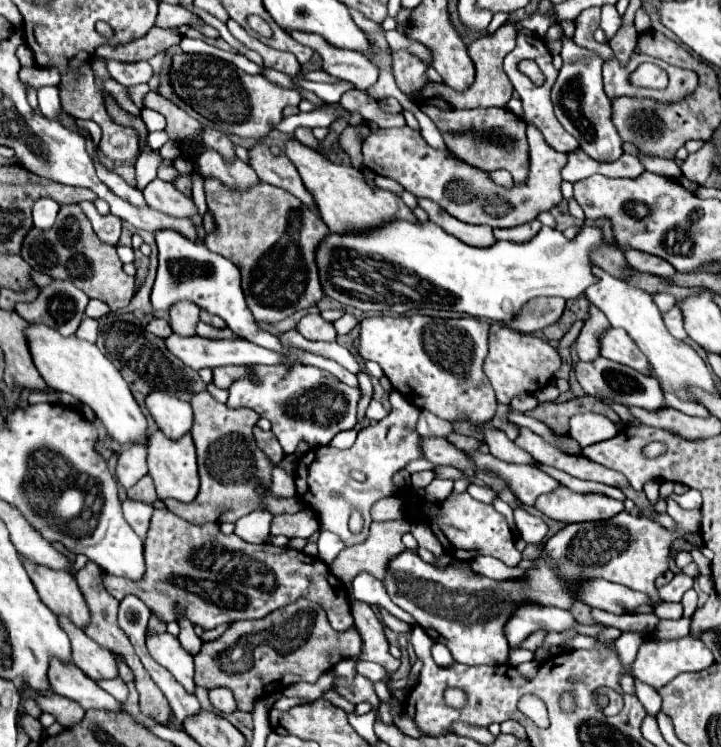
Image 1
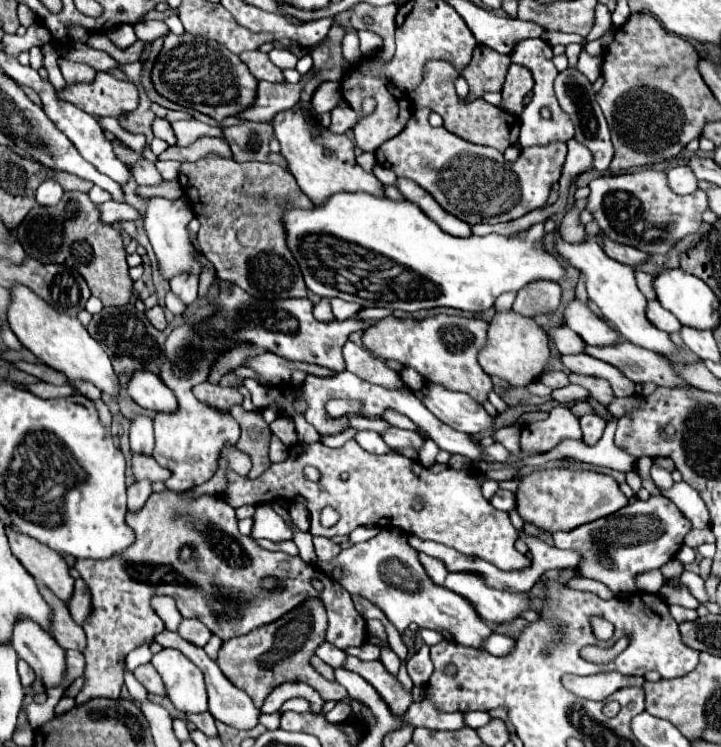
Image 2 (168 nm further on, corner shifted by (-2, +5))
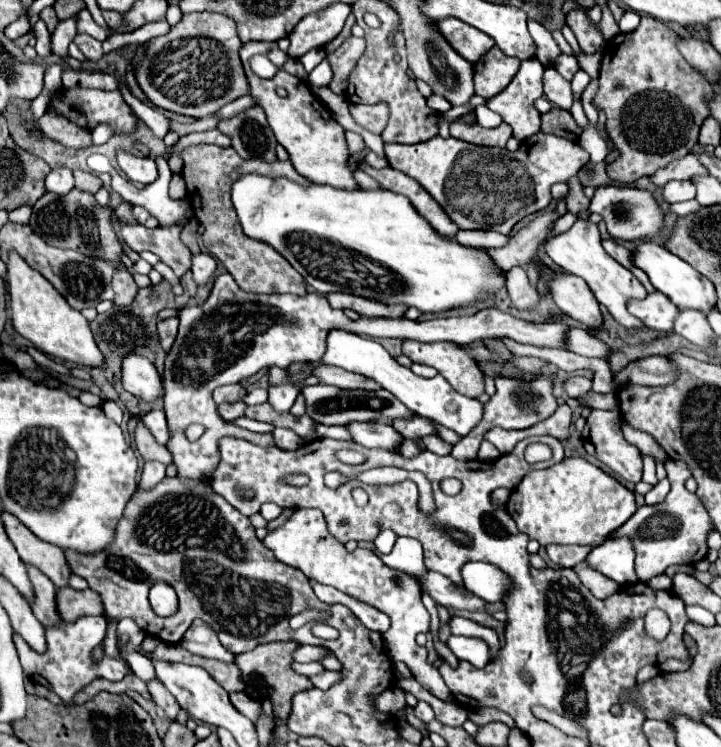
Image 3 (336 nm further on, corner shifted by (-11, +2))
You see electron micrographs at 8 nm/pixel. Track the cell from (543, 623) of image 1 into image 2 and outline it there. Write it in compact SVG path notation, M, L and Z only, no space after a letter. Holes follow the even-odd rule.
M448 573L444 587L466 597L484 621L514 621L528 609L528 593L508 593L486 587L484 579L474 573Z

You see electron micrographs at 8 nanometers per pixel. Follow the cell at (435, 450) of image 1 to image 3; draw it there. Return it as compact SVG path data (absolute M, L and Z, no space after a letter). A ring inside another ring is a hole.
M351 422L347 424L349 432L353 434L355 442L359 442L365 448L383 448L393 450L401 446L403 436L389 424L379 422Z

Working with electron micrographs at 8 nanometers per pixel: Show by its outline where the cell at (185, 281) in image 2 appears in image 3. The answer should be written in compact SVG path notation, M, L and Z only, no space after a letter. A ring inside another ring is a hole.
M207 252L195 254L193 256L193 266L191 266L191 274L193 274L195 284L205 286L207 280L213 276L215 268L217 268L217 262L215 262L215 258L211 258L211 254L207 254Z

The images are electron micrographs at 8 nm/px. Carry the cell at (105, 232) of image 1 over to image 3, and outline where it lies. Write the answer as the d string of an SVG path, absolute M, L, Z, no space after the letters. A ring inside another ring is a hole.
M133 206L133 218L135 218L139 224L147 226L147 228L155 228L155 226L157 226L157 220L155 220L155 218L145 210L145 208Z

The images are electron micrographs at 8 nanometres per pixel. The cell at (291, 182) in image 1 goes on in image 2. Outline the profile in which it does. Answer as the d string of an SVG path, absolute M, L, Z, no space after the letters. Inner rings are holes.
M244 121L242 125L232 125L222 129L224 139L228 141L234 161L266 161L286 167L286 159L280 153L272 153L268 149L268 141L272 139L270 123L252 123Z

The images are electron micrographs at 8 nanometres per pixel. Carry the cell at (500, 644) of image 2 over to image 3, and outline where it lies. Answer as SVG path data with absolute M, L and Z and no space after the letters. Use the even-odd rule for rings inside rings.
M449 636L447 646L453 654L461 660L471 662L475 668L485 668L489 662L489 648L487 642L481 638L467 638L467 636Z

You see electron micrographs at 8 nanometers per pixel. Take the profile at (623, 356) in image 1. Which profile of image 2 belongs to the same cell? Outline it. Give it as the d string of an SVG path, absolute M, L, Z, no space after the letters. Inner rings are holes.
M576 297L564 307L564 319L566 325L572 331L576 331L588 345L602 347L602 345L614 345L614 341L618 341L618 333L610 329L604 319L596 317L590 311L590 307L578 301Z

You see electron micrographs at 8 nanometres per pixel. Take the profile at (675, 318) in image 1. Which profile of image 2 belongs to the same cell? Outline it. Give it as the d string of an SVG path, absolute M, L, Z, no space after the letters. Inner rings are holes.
M656 299L648 301L648 305L646 305L646 317L648 317L648 321L654 327L658 327L658 329L662 329L666 333L674 333L674 331L678 331L682 327L680 321L670 311L666 311Z

